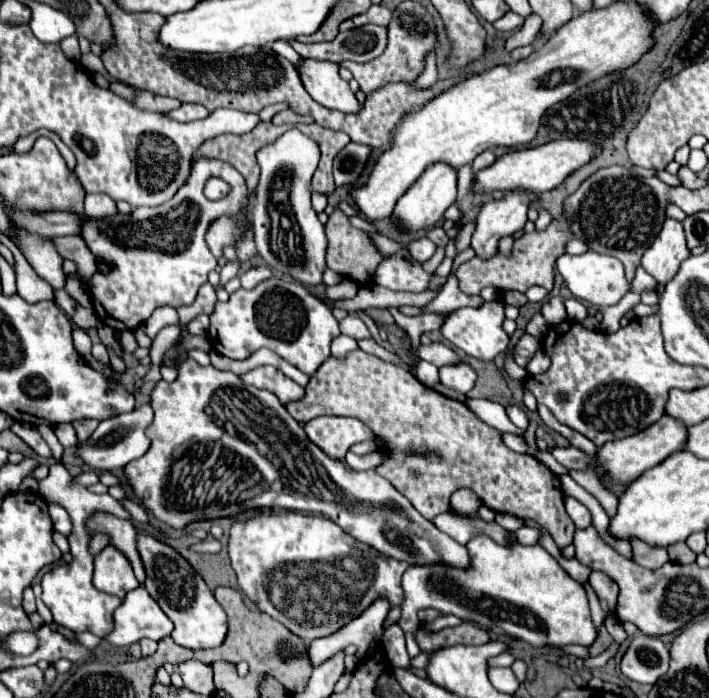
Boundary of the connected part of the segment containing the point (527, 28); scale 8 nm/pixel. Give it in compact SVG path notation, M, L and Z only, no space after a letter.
M532 13L532 15L524 21L524 25L506 41L506 51L514 51L514 49L518 49L518 47L524 47L524 45L534 43L534 39L536 39L540 27L542 27L542 19Z

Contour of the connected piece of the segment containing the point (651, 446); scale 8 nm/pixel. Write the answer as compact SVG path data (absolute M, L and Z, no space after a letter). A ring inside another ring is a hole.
M664 415L664 417L660 417L660 421L656 421L654 425L650 425L650 427L644 429L642 433L636 433L636 435L632 435L632 437L606 443L606 445L598 451L598 461L600 461L600 467L602 467L606 479L632 483L632 481L638 479L644 471L648 471L648 469L652 469L654 465L662 463L662 461L664 461L668 455L672 455L674 451L680 451L680 449L686 445L686 439L688 439L688 427L686 427L680 419L674 419L674 417L670 417L670 415Z

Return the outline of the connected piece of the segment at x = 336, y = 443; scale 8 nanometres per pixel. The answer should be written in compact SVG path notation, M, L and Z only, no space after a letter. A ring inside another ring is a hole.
M316 417L304 425L308 439L328 457L342 461L354 443L374 439L370 429L352 417Z

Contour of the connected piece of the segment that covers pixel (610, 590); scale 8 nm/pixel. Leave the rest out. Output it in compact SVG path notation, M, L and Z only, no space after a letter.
M592 571L590 573L590 585L594 587L600 605L606 613L614 613L616 599L618 599L618 585L612 581L612 577L606 577L604 571Z

